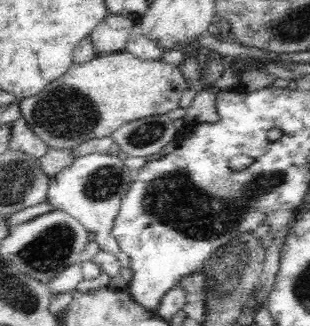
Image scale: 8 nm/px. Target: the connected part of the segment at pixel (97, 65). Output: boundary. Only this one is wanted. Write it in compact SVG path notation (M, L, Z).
M125 51L98 54L85 64L73 63L69 70L57 80L35 94L21 99L18 103L21 119L29 128L48 144L48 148L73 148L78 144L95 138L112 136L121 126L159 114L167 114L179 108L181 94L187 90L187 79L179 66L159 60L139 60Z

